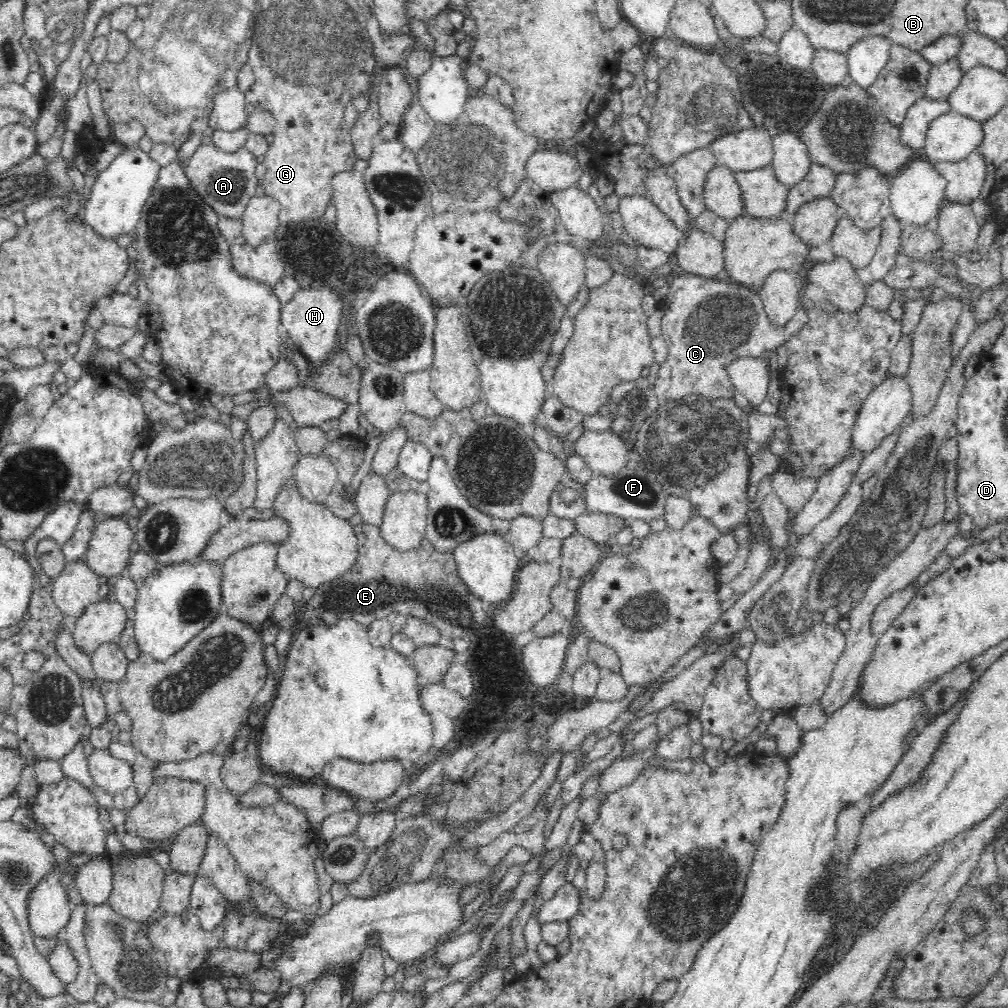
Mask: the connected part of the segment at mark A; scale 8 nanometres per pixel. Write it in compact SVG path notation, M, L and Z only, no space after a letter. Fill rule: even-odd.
M202 144L198 150L184 162L185 178L203 201L212 208L216 215L241 219L248 201L256 196L260 184L261 170L257 158L248 148L236 152L223 152L212 144Z

